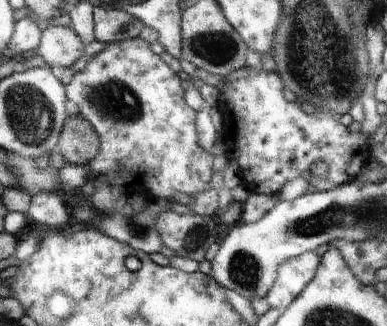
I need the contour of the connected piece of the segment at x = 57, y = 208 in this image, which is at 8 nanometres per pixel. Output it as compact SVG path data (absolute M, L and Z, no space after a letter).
M40 191L30 199L26 215L30 223L66 228L71 225L68 213L68 207L63 203L57 191Z

